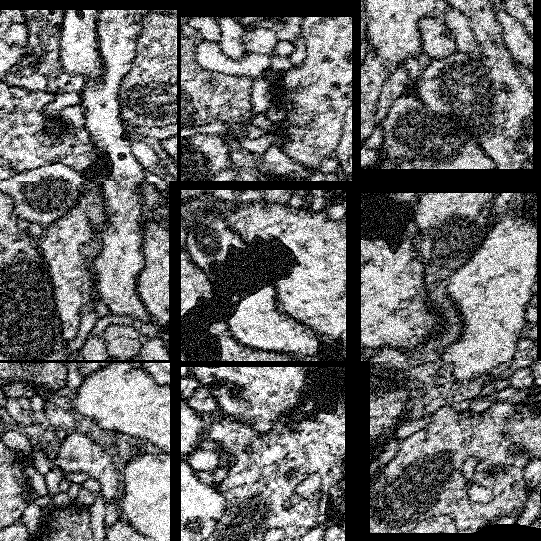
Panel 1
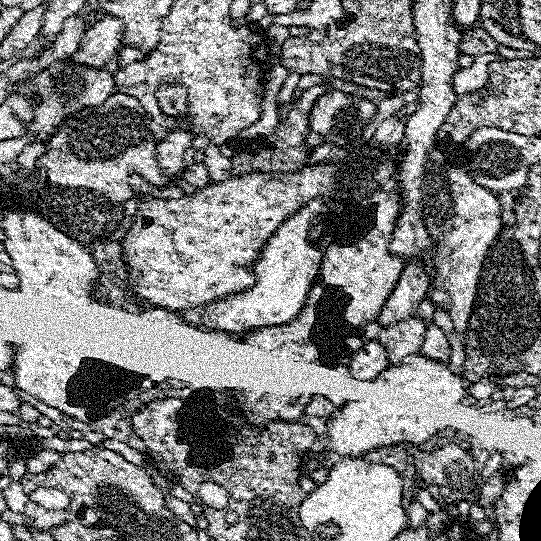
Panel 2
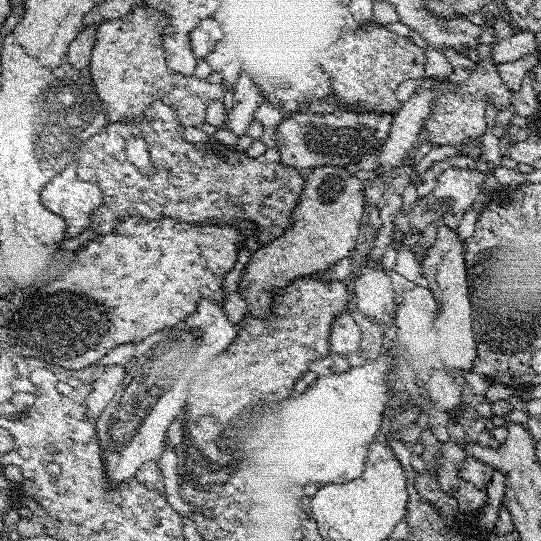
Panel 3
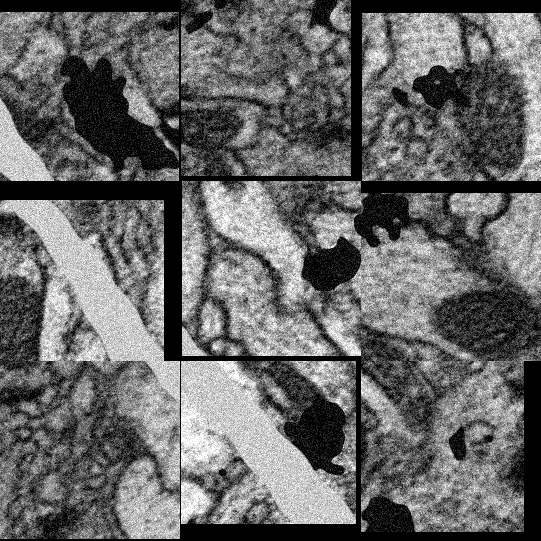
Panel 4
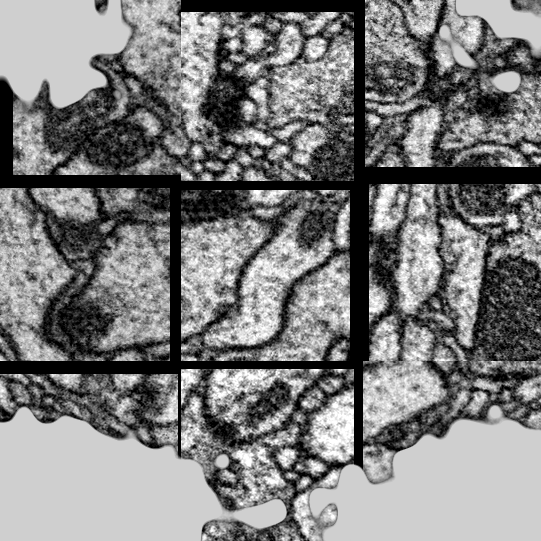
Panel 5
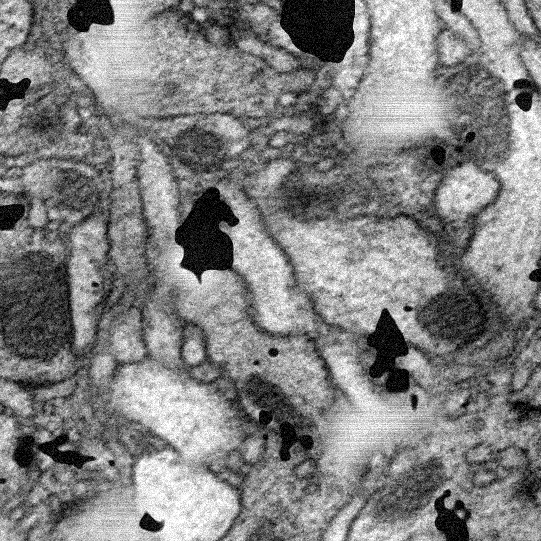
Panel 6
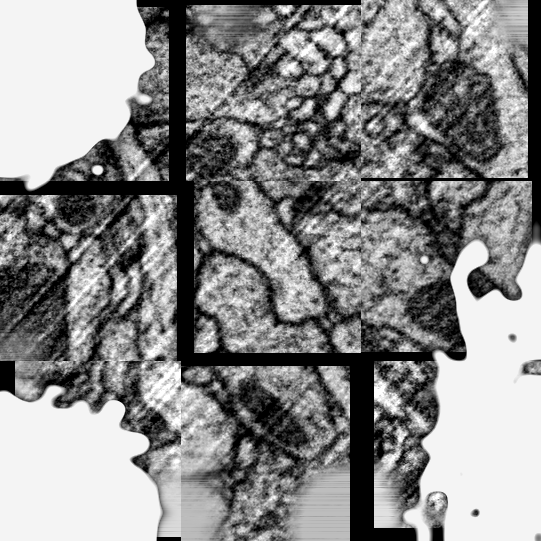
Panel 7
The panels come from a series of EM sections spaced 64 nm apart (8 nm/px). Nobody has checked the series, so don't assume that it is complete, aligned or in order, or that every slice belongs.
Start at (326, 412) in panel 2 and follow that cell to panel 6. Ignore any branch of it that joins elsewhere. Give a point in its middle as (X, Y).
(224, 387)

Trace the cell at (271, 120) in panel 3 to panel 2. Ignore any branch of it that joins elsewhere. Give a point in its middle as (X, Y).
(376, 44)

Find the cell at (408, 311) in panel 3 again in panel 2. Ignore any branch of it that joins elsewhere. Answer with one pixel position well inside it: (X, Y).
(406, 338)

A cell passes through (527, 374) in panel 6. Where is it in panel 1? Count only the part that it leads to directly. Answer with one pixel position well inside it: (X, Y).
(522, 380)

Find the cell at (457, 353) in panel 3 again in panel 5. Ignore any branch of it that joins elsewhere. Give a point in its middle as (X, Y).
(466, 250)

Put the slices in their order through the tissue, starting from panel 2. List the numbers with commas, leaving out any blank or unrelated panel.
2, 1, 5, 6, 7, 4, 3

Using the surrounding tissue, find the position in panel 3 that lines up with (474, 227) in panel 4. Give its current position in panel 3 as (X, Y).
(75, 222)

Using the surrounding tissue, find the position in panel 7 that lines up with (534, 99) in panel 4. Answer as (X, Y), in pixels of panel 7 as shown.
(505, 96)

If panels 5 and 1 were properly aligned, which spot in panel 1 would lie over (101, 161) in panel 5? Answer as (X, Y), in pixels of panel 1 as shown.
(444, 155)

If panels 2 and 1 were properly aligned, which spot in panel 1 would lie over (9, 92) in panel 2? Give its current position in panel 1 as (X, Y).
(525, 91)

